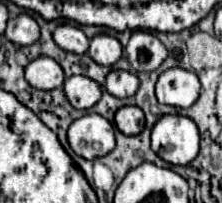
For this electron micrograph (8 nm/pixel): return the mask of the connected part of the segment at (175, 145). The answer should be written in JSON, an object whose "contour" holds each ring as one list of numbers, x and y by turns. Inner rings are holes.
{"contour":[[163,115,151,131,151,149,171,165,187,165,199,153,199,129,185,115]]}

